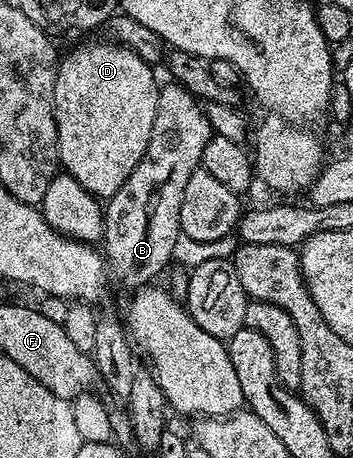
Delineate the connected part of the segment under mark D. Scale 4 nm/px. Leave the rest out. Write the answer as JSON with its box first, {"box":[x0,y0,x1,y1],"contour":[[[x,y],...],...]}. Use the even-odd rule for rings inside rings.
{"box":[53,40,161,200],"contour":[[[106,40],[107,42],[87,42],[84,46],[79,46],[76,50],[71,50],[67,55],[65,53],[58,59],[59,71],[56,74],[56,91],[53,92],[55,101],[55,118],[57,124],[57,136],[59,137],[59,165],[66,173],[71,174],[73,180],[81,184],[81,187],[87,189],[89,193],[95,195],[99,200],[106,200],[113,197],[117,188],[129,180],[133,168],[145,156],[145,148],[149,144],[149,136],[153,132],[153,120],[157,116],[157,100],[161,89],[160,83],[155,83],[156,71],[137,52],[133,52],[129,47],[123,46],[117,41]]]}

